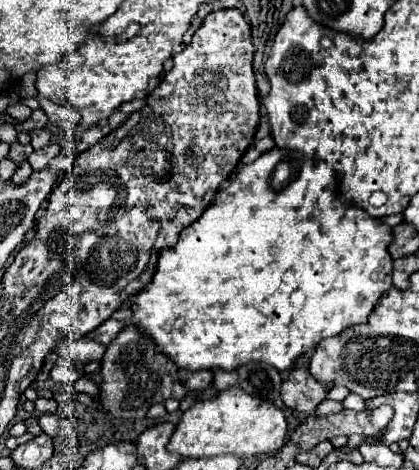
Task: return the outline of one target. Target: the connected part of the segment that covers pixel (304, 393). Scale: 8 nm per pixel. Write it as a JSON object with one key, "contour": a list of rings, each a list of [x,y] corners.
{"contour":[[[308,356],[298,358],[298,366],[286,376],[282,384],[282,402],[288,408],[312,414],[318,402],[326,398],[326,388],[318,384],[318,380],[308,372]]]}

